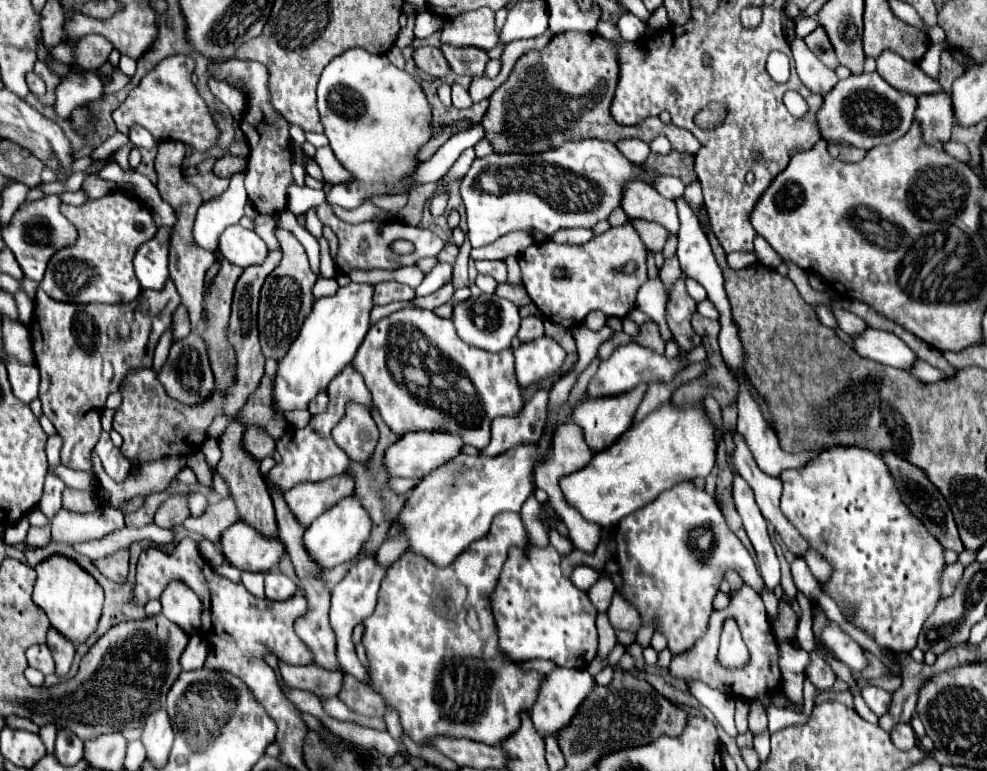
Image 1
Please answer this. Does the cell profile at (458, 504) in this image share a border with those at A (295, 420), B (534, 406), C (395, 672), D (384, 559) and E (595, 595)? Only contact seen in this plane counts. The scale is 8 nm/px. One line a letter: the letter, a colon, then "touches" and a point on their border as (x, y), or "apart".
A: apart
B: touches (507, 450)
C: touches (465, 548)
D: touches (403, 539)
E: apart

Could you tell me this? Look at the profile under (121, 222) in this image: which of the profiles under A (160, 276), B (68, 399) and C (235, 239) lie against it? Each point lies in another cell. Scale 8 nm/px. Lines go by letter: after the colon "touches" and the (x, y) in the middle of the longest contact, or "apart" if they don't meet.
A: touches (133, 256)
B: touches (52, 297)
C: apart

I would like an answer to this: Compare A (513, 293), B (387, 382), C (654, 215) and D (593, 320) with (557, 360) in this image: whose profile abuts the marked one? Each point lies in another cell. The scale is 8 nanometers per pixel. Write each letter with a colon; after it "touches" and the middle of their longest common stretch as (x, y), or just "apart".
A: apart
B: touches (515, 371)
C: apart
D: apart

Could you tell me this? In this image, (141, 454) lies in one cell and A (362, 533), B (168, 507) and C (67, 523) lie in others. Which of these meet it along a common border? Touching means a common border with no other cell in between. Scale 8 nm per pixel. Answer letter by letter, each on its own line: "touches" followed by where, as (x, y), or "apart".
A: apart
B: apart
C: apart

